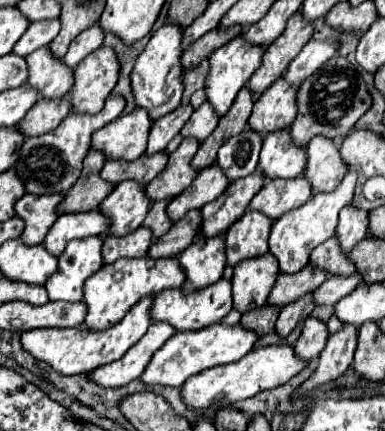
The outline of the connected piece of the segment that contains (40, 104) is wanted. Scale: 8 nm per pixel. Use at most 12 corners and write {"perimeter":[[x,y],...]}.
{"perimeter":[[69,97],[39,99],[19,121],[25,137],[55,129],[71,111]]}

